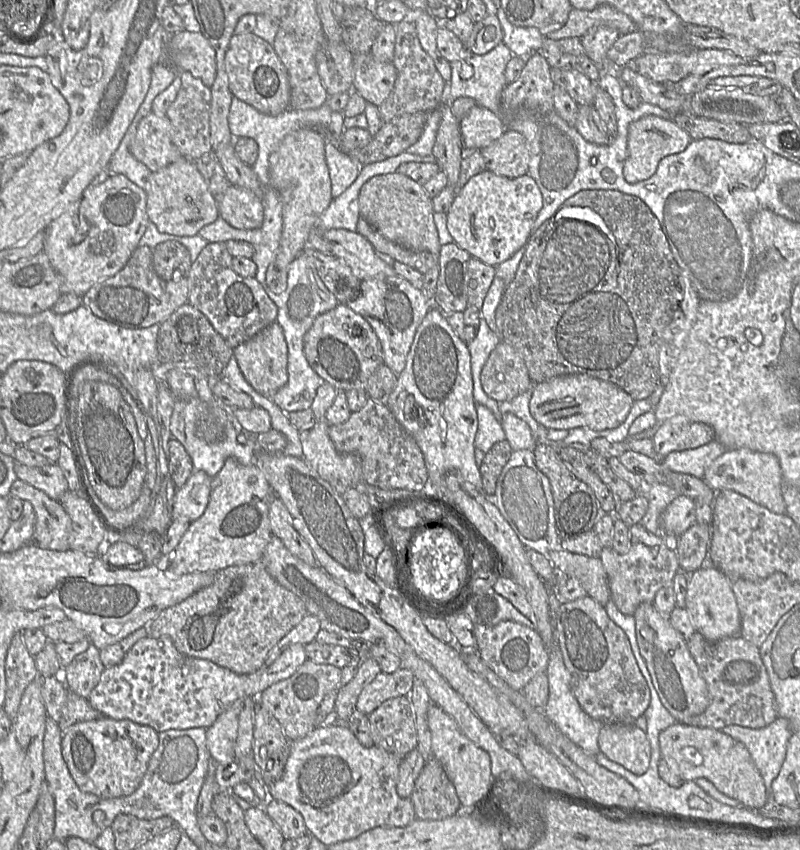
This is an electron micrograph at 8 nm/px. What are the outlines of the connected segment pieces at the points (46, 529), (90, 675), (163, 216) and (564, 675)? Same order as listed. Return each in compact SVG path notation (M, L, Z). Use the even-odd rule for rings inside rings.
M16 479L11 485L10 496L11 495L29 501L34 508L35 524L33 542L45 549L56 551L66 551L70 549L69 538L72 523L69 515L58 500L50 498L44 491L20 479Z
M91 644L85 652L62 668L61 678L69 691L87 698L99 683L105 668L100 649Z
M182 157L150 176L145 190L147 215L149 221L155 224L161 233L195 236L201 228L219 217L217 200L211 194L194 161Z
M554 642L553 647L549 647L548 651L549 661L546 674L549 683L549 698L547 704L543 708L543 712L563 734L565 734L585 752L596 758L596 756L601 753L598 744L598 736L605 723L591 717L582 709L573 693L571 677L565 667L563 656L557 643Z

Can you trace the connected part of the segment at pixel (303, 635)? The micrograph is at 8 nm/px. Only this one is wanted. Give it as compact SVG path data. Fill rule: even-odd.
M307 614L299 624L293 627L269 652L264 666L271 665L285 650L294 644L309 644L321 630L319 619Z

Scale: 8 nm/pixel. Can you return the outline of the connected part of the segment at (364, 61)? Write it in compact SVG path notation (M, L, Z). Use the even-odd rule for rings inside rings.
M370 53L353 56L353 88L366 102L381 105L391 93L396 78L392 62L380 62Z

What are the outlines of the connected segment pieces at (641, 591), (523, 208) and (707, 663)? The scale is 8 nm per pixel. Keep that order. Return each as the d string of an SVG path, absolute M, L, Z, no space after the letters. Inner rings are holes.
M636 523L629 527L629 536L630 548L626 554L621 555L612 547L604 547L599 559L608 578L611 600L623 614L633 615L640 604L652 603L657 591L673 582L680 566L673 544L663 535L653 534L641 523Z
M486 169L456 192L446 225L455 244L472 257L497 267L525 247L542 207L542 193L530 175L506 178Z
M695 632L686 642L699 673L706 682L709 705L702 714L683 721L683 724L719 731L729 725L761 729L778 718L774 694L757 646L742 636L711 642L699 632Z

